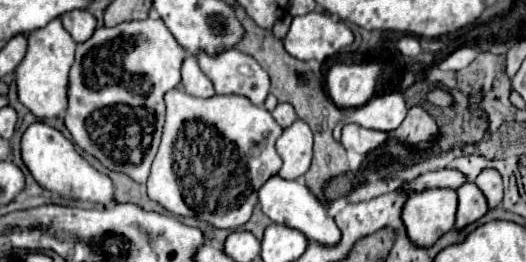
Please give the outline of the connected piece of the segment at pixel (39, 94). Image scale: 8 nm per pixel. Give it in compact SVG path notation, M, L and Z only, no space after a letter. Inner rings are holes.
M52 20L48 26L34 30L28 36L28 52L18 66L16 82L18 82L18 98L20 102L40 120L56 118L68 108L68 72L74 64L74 48L76 42L68 34L68 30L60 24L60 20Z

